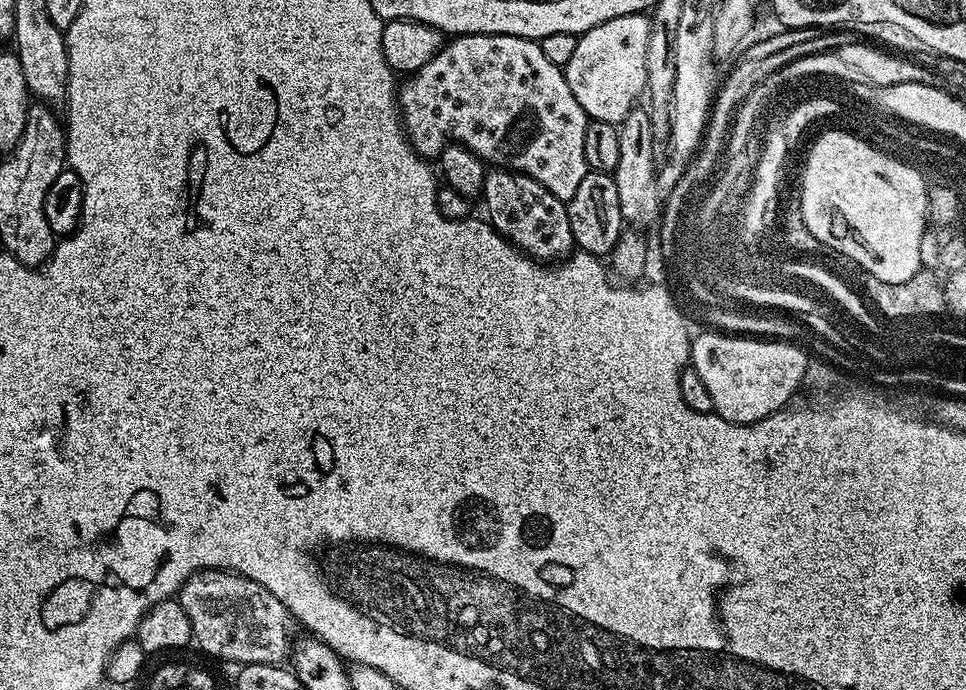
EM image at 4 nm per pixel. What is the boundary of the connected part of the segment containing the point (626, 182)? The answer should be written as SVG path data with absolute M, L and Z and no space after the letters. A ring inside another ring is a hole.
M643 107L632 108L618 129L618 164L611 175L614 178L614 186L618 186L618 202L622 206L622 218L628 226L655 225L661 218L662 200L660 200L660 188L656 185L658 141L654 138L651 115Z

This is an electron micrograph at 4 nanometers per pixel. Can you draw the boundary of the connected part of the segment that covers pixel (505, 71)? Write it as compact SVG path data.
M460 34L399 85L398 107L405 136L412 149L425 158L436 158L451 140L466 146L485 165L521 172L546 186L554 198L574 198L582 178L590 171L583 150L588 115L578 106L561 65L542 54L539 43L524 36L473 36Z

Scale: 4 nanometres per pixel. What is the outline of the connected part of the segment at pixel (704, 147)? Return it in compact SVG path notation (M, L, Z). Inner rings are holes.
M817 27L783 29L777 31L777 36L772 36L769 40L760 40L757 44L749 43L735 57L734 62L736 62L736 65L725 76L723 73L716 89L716 95L712 98L712 108L708 112L708 121L704 127L700 144L697 146L694 155L692 155L692 159L683 165L684 173L677 178L676 185L672 188L672 198L675 201L691 200L696 192L694 191L695 188L702 187L704 183L707 185L717 175L724 159L724 151L726 150L728 139L731 136L736 112L746 102L746 98L750 97L751 91L762 80L769 78L782 66L786 66L790 62L802 59L804 56L835 53L837 48L846 43L846 36L843 36L840 32L843 31L825 30Z

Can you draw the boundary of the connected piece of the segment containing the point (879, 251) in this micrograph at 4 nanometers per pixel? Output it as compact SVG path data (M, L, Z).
M827 132L811 141L808 161L804 164L804 177L800 180L798 195L802 202L802 227L818 242L826 242L828 248L846 254L857 269L869 272L872 280L898 284L904 281L904 268L912 266L912 256L918 255L918 245L912 244L912 234L918 232L920 194L918 180L909 168L898 167L893 160L884 160L872 152L870 146L856 144L855 138L834 136Z

